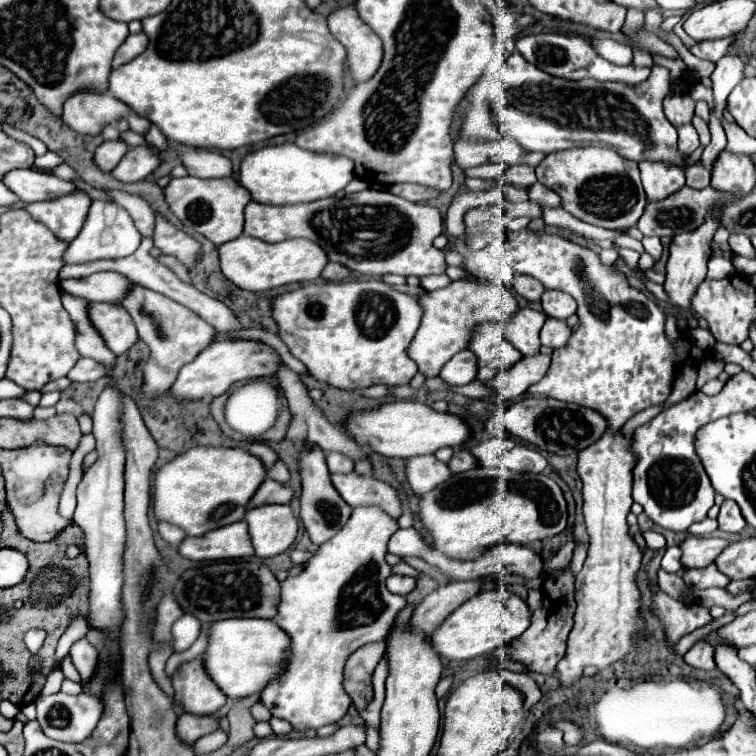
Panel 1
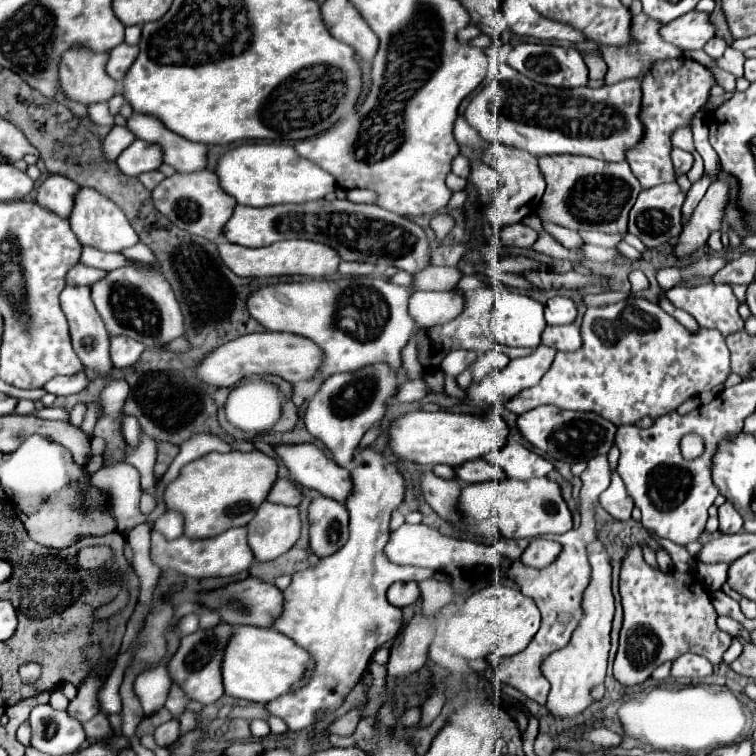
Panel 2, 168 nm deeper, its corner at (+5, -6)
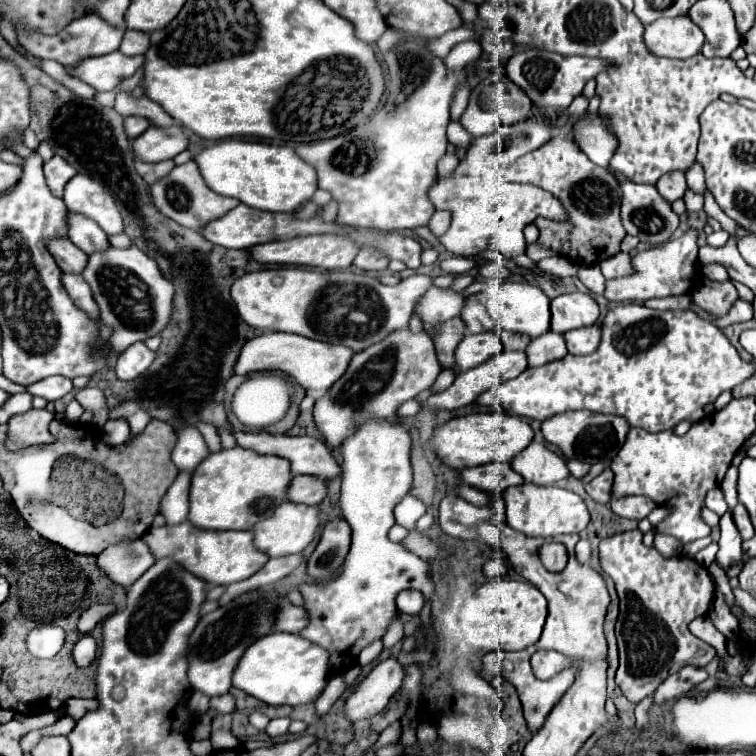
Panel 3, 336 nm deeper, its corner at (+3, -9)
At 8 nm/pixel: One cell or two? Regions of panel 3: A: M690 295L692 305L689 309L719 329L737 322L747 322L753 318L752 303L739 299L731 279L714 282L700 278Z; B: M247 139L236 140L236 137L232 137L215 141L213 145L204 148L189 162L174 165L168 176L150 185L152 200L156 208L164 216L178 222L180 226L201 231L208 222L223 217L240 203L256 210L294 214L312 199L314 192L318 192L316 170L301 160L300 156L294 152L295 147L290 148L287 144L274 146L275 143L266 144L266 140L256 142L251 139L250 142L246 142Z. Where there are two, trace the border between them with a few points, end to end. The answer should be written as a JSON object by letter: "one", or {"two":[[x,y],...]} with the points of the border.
{"A":{"two":[[738,299],[729,307],[724,315],[717,317],[711,316],[701,307],[692,304]]},"B":{"two":[[193,158],[203,181],[211,189],[217,193],[234,197],[241,202]]}}

